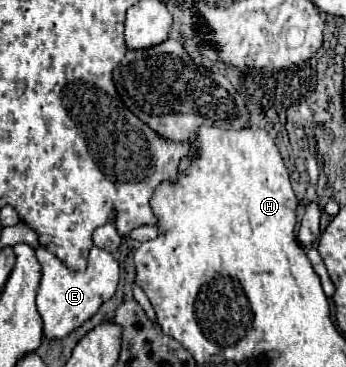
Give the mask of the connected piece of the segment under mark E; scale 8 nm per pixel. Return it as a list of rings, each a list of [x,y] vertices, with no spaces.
[[[39,247],[35,255],[43,267],[43,277],[37,293],[37,309],[43,319],[45,337],[59,339],[69,335],[81,323],[91,319],[99,311],[99,307],[115,295],[119,283],[119,263],[109,251],[91,247],[85,271],[71,271],[63,261],[57,259],[57,255],[49,253],[49,249],[45,247]]]

